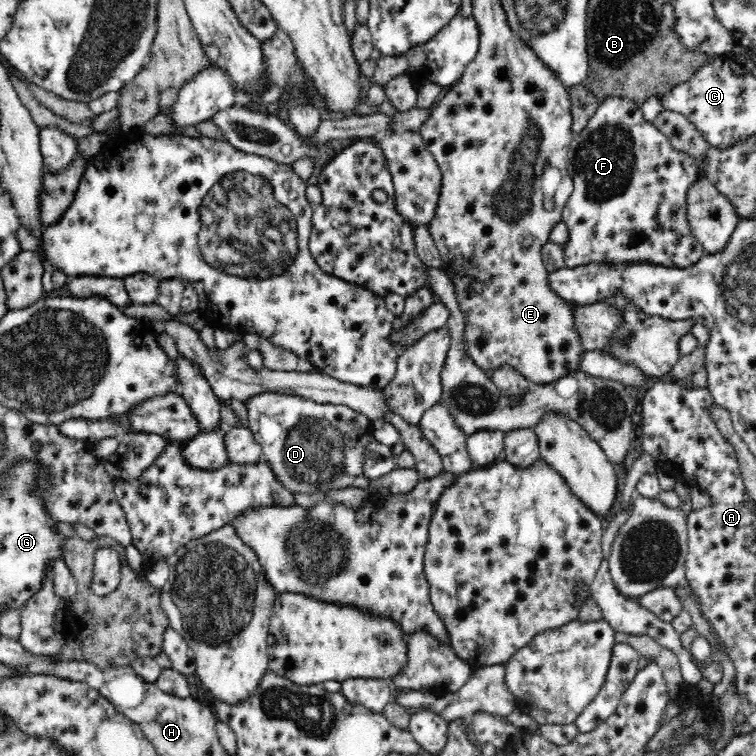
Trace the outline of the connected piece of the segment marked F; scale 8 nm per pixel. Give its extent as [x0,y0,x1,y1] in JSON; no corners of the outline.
[561,97,705,269]

